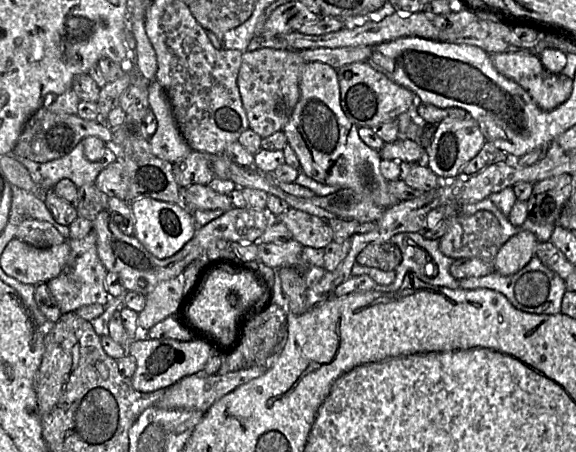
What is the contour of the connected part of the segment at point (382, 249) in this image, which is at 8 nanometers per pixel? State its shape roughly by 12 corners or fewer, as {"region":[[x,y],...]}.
{"region":[[394,243],[367,245],[356,257],[359,265],[395,271],[402,260]]}

